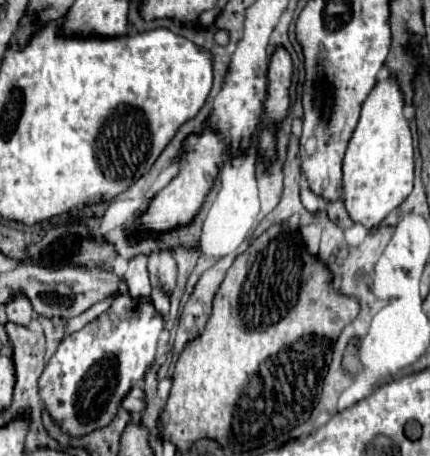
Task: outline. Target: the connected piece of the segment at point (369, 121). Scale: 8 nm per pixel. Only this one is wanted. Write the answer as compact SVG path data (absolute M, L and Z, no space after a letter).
M388 78L374 86L366 102L358 126L348 142L342 162L344 172L344 204L352 218L362 226L376 228L394 208L398 208L414 186L414 148L408 120L402 114L404 100L398 84Z

